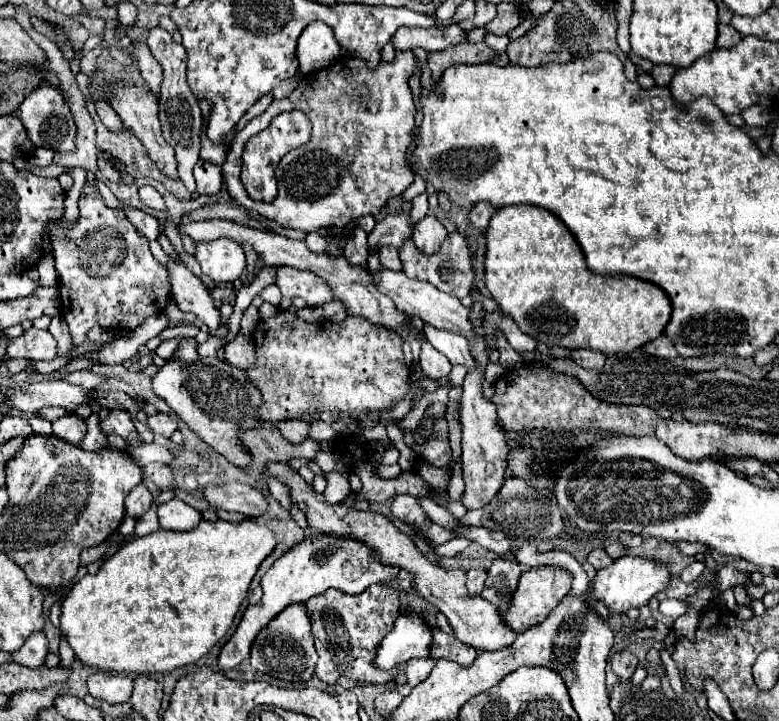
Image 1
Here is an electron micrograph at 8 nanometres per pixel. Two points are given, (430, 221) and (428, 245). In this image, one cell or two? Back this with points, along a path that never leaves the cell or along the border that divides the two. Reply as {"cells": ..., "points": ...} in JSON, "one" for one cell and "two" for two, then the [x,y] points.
{"cells":"one","points":[[430,233]]}

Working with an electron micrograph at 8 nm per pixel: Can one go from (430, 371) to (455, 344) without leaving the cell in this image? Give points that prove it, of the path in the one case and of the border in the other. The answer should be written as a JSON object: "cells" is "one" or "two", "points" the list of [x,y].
{"cells":"two","points":[[424,339],[431,343],[437,351],[445,355],[452,366]]}

